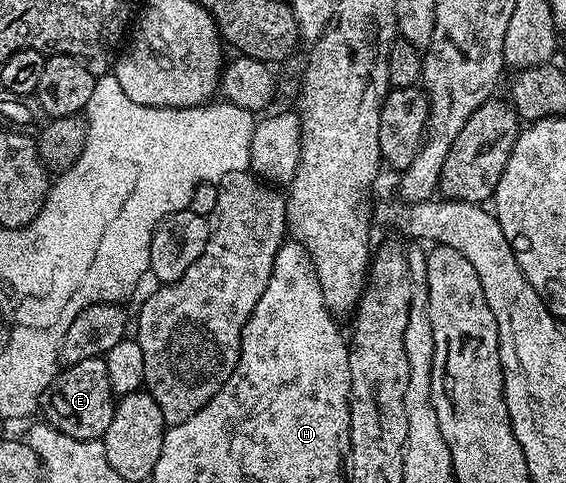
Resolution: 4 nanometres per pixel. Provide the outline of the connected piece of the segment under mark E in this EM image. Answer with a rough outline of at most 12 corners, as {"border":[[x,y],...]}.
{"border":[[100,356],[62,367],[44,419],[76,440],[100,440],[115,393]]}

